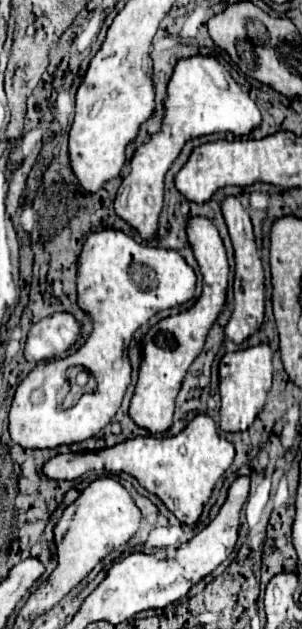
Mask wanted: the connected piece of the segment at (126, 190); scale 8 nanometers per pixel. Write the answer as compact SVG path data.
M192 56L176 64L174 76L168 84L166 118L162 122L162 134L154 134L150 142L142 144L130 162L130 174L122 180L114 202L116 214L126 220L144 240L154 240L158 234L158 218L164 202L164 178L184 144L192 138L232 132L246 136L262 122L258 106L250 100L248 92L234 82L230 72L212 56Z

